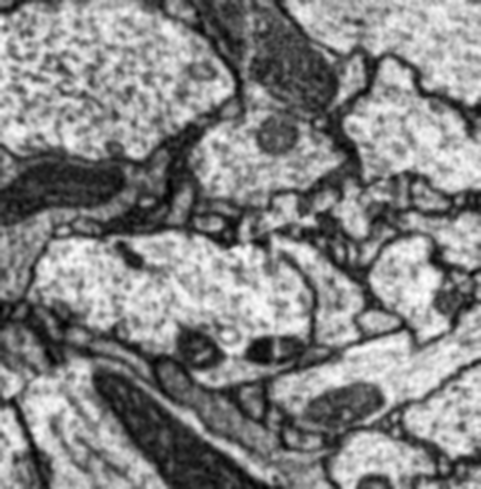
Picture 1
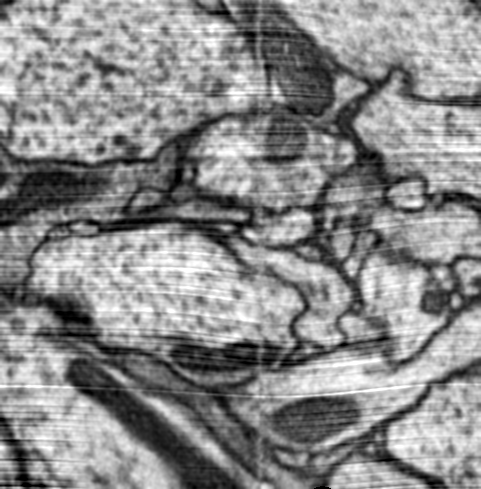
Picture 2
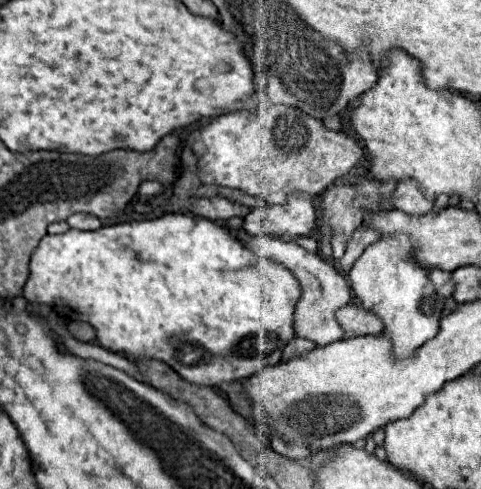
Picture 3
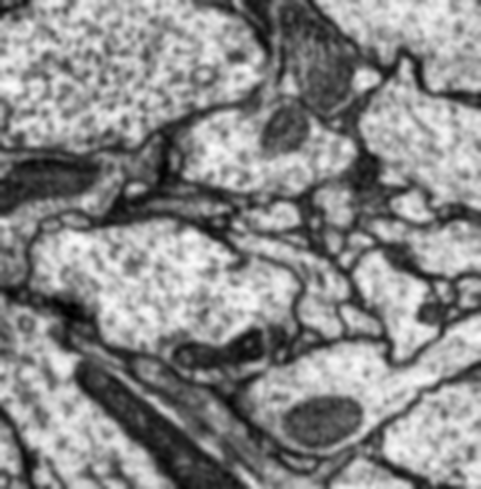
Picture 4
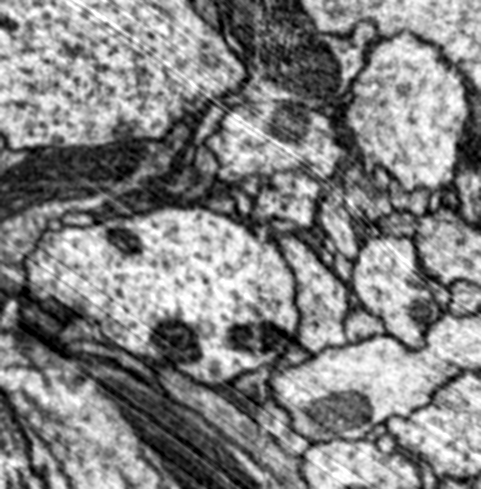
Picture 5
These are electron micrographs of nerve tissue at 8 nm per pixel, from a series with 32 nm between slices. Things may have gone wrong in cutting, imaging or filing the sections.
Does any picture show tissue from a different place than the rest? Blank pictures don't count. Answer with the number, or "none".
none

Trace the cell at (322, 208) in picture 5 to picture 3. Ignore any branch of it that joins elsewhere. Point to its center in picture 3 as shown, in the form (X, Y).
(338, 208)

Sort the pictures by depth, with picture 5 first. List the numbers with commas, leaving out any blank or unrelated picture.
5, 1, 3, 4, 2

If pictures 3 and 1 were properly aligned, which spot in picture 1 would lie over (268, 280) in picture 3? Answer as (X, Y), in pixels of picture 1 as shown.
(283, 286)

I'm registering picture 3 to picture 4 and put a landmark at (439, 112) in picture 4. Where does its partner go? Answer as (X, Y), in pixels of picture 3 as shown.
(437, 108)

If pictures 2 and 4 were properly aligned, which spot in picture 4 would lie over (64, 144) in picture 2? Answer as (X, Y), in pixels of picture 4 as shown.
(58, 136)

